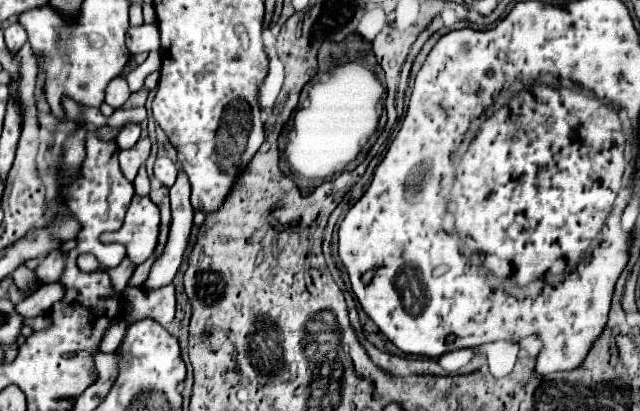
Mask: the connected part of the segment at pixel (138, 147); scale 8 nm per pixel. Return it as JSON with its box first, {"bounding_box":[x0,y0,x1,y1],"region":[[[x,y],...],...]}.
{"bounding_box":[120,139,150,181],"region":[[[140,139],[132,149],[126,149],[126,151],[120,151],[120,167],[122,167],[122,173],[134,181],[140,165],[146,163],[146,159],[150,157],[150,139]]]}

